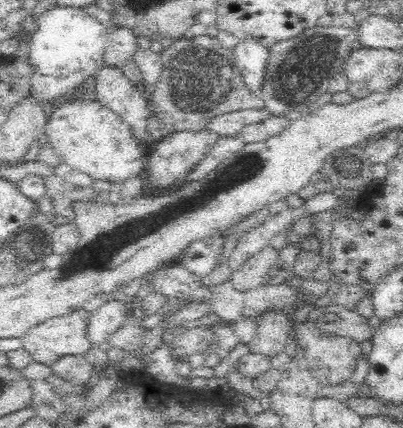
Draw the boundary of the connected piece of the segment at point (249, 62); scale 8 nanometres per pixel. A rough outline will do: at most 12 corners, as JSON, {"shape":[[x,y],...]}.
{"shape":[[255,39],[233,49],[249,91],[262,92],[268,48]]}

